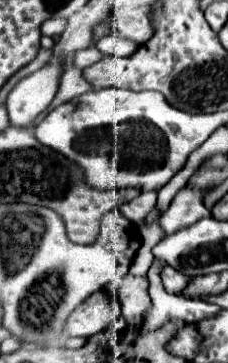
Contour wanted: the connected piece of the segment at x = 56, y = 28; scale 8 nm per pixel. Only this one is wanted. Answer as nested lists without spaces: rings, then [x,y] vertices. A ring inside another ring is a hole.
[[[49,19],[49,21],[43,23],[41,31],[43,31],[43,35],[47,35],[47,37],[55,37],[55,35],[61,35],[65,27],[67,27],[67,21],[65,21],[65,19]]]

